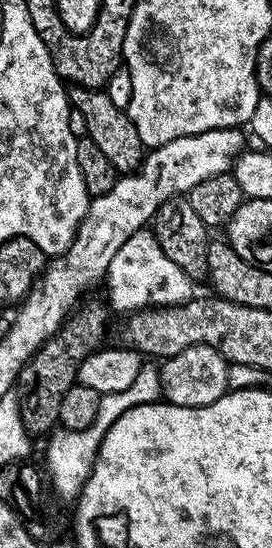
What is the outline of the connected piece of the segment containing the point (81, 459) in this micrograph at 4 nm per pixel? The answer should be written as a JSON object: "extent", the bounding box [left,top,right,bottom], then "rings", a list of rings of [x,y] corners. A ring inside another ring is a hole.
{"extent":[46,365,162,501],"rings":[[[145,365],[139,370],[137,381],[133,381],[133,385],[129,385],[129,389],[121,389],[121,393],[109,393],[100,398],[97,417],[93,417],[93,425],[89,425],[87,429],[81,429],[80,431],[56,430],[50,436],[50,439],[52,438],[51,444],[47,447],[48,472],[46,471],[46,474],[49,476],[50,490],[52,492],[55,490],[61,498],[68,499],[68,501],[78,499],[79,490],[82,489],[89,477],[91,466],[95,463],[101,441],[105,437],[105,433],[109,433],[113,421],[117,421],[117,417],[121,417],[121,413],[125,413],[137,405],[160,402],[162,394],[159,367]]]}

